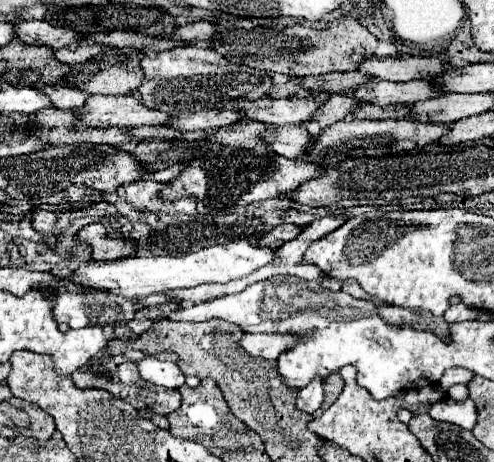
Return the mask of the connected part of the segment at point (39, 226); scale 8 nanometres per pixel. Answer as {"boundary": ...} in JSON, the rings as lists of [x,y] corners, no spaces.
{"boundary":[[[32,209],[32,227],[36,231],[40,231],[44,237],[46,237],[46,243],[54,245],[56,237],[52,233],[52,227],[54,227],[54,221],[56,221],[56,213],[52,211],[42,211],[42,209]]]}

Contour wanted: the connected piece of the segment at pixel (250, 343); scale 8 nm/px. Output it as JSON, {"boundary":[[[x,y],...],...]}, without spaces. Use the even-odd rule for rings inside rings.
{"boundary":[[[260,333],[260,335],[244,335],[242,347],[256,357],[264,359],[278,359],[286,349],[292,349],[300,337],[294,337],[294,333]]]}

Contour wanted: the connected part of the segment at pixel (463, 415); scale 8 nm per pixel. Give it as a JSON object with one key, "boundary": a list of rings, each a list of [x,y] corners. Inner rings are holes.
{"boundary":[[[440,399],[432,403],[430,415],[438,421],[460,425],[462,429],[471,431],[477,422],[477,409],[471,399],[456,403],[452,399]]]}

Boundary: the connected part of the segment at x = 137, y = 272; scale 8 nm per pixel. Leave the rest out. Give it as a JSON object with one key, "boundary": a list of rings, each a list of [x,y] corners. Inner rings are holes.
{"boundary":[[[230,241],[224,245],[212,245],[180,257],[158,255],[158,257],[130,257],[112,263],[80,263],[74,271],[74,283],[88,289],[108,289],[124,297],[148,297],[166,289],[194,287],[200,283],[226,283],[232,279],[246,277],[264,265],[278,261],[278,249],[252,245],[248,241]]]}

